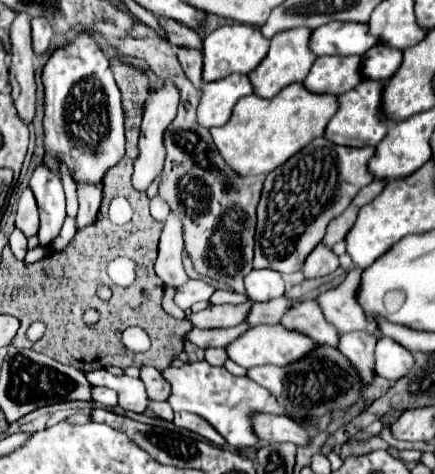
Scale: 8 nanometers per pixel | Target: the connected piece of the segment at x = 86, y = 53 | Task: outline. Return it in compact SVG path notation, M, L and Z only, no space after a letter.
M79 35L73 43L69 43L69 45L65 45L65 47L61 47L61 49L57 49L57 51L51 53L47 65L43 67L41 79L43 79L43 85L45 85L45 117L43 117L45 157L43 157L43 165L49 167L49 161L53 161L55 165L61 165L63 163L63 165L67 165L67 169L69 169L69 173L71 173L71 177L73 177L75 183L91 183L91 185L101 187L107 171L113 169L119 163L119 159L125 155L125 123L123 123L125 121L125 115L123 115L123 107L121 107L121 91L119 91L119 87L117 87L117 83L113 79L111 69L109 69L109 59L103 55L103 51L99 49L99 45L93 39L89 39L87 35Z

